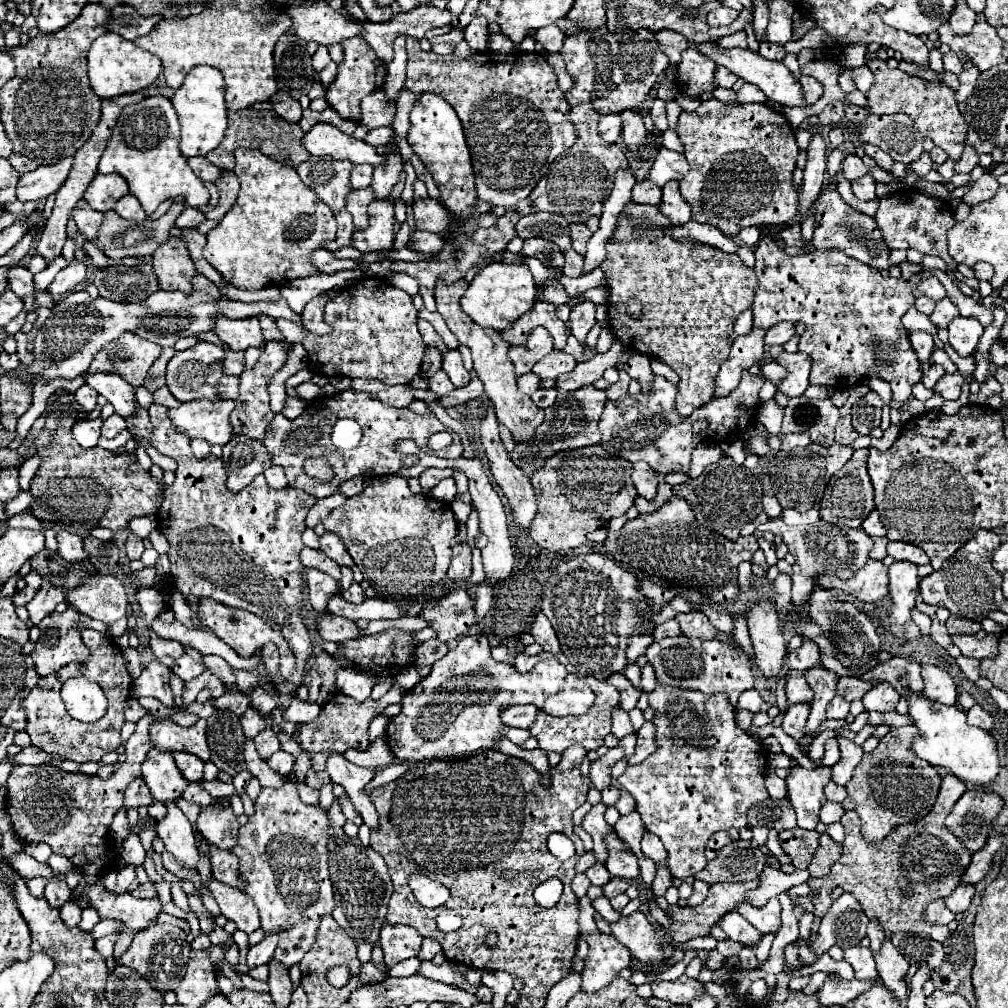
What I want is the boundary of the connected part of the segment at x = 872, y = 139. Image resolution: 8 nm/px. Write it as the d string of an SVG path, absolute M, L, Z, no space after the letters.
M844 101L844 117L856 127L856 133L858 133L860 141L878 145L894 161L900 161L900 163L910 165L912 161L916 161L924 153L924 147L922 147L922 141L924 139L916 131L912 119L908 115L904 115L904 113L898 113L898 115L868 115L866 107L858 107L858 105L852 105L852 103L846 103Z

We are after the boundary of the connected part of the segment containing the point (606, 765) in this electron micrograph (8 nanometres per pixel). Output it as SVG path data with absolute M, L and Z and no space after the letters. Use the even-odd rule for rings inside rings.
M616 745L616 747L612 747L612 749L608 749L608 753L606 755L602 755L602 757L598 757L592 765L590 765L590 781L592 781L592 785L596 787L596 789L604 789L604 787L608 787L610 785L610 771L612 771L612 767L614 767L614 763L618 761L618 759L622 759L624 757L624 749L622 749L622 745Z

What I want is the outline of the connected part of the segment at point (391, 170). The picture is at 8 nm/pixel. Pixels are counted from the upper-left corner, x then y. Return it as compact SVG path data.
M386 153L388 165L386 167L376 167L374 177L372 177L372 191L376 199L388 199L392 187L398 183L398 175L402 171L402 157L400 153Z

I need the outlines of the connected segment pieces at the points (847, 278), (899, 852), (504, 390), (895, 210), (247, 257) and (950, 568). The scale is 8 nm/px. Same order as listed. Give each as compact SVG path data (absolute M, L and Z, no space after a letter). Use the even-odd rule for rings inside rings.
M762 237L756 245L756 275L758 289L752 305L754 325L748 335L738 335L732 343L730 357L722 363L716 377L714 397L728 395L738 387L742 371L760 365L764 359L764 333L786 319L802 321L806 325L798 351L812 357L810 383L828 385L836 389L848 389L864 377L878 375L892 387L894 401L904 403L910 397L910 389L920 381L920 361L904 331L902 315L914 305L914 291L922 279L938 277L948 291L948 299L958 307L960 315L976 317L984 327L992 325L992 309L964 295L946 271L924 269L912 279L882 277L878 269L872 269L842 251L810 251L804 255L788 255L784 247L772 239Z
M946 775L932 811L920 823L896 827L880 843L866 843L860 831L860 817L854 811L846 811L840 819L846 829L842 857L832 865L828 877L808 879L812 891L820 893L814 903L814 915L824 915L832 903L828 897L830 891L834 887L842 887L844 891L856 895L866 917L876 919L886 933L926 933L936 941L944 941L948 937L948 927L932 927L924 923L922 911L930 899L948 897L962 883L962 875L972 859L972 853L960 843L960 839L944 827L946 815L964 791L964 783L960 783L954 775ZM904 891L910 891L910 895Z
M442 279L436 281L436 305L438 305L438 313L444 317L446 325L450 327L450 331L458 337L458 341L466 347L470 347L472 351L472 359L474 359L474 371L478 373L478 379L484 383L486 395L492 401L494 409L496 409L496 417L498 423L504 425L516 443L530 443L532 435L536 431L536 427L544 421L544 409L536 407L532 403L532 399L524 393L518 391L516 387L516 373L512 367L512 361L508 359L508 351L510 351L510 343L504 343L504 339L500 339L500 331L492 331L492 329L484 329L478 323L472 323L472 319L468 319L468 315L464 315L462 307L460 307L460 297L464 295L468 283L464 279L456 281L456 283L444 283Z
M906 187L880 199L874 219L882 231L884 243L890 249L916 249L924 255L938 255L948 263L952 271L956 271L956 263L948 253L948 241L946 241L946 233L956 223L956 219L951 213L952 209L946 204L948 203L942 199L930 197L912 187Z
M238 149L234 157L234 173L240 181L240 193L232 209L222 217L222 221L206 233L208 243L204 249L204 257L208 259L208 263L216 271L220 271L224 279L228 279L228 283L250 291L316 275L318 269L310 263L310 255L326 241L336 239L334 211L326 203L320 203L320 199L316 199L316 193L300 181L296 169L292 169L290 165L264 157L258 149Z
M980 529L948 563L942 565L940 571L934 571L928 577L920 579L920 595L924 603L936 605L936 607L946 607L952 615L958 617L970 617L974 621L982 621L988 617L988 613L998 611L1004 603L1006 597L1002 595L1002 575L992 567L992 551L1000 547L1002 537L994 531L984 531Z

